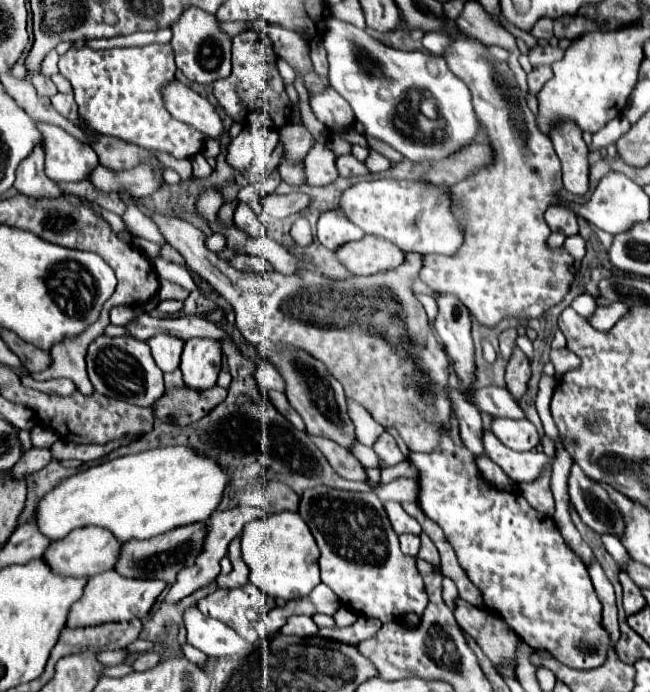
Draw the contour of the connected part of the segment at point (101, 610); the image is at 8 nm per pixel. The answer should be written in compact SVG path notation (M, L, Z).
M103 571L95 577L87 579L87 585L83 589L81 599L71 607L67 625L69 627L93 627L95 623L117 623L117 621L131 621L131 619L143 619L159 593L167 587L163 581L143 581L143 579L125 579L115 571Z

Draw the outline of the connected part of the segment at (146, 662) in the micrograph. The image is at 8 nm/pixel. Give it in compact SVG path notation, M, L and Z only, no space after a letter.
M148 651L139 655L132 664L134 670L148 670L156 666L161 661L161 656L154 651Z

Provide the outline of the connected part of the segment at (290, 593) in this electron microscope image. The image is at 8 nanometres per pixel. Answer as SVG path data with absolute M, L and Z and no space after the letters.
M281 511L245 525L241 535L243 561L249 567L249 581L271 597L297 599L313 591L319 579L319 547L297 511Z

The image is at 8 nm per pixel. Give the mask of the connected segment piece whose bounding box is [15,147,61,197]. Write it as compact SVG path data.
M35 147L35 151L31 151L31 155L23 159L23 163L19 163L15 187L19 189L19 193L29 195L29 197L61 195L61 189L43 171L43 149L41 147Z

